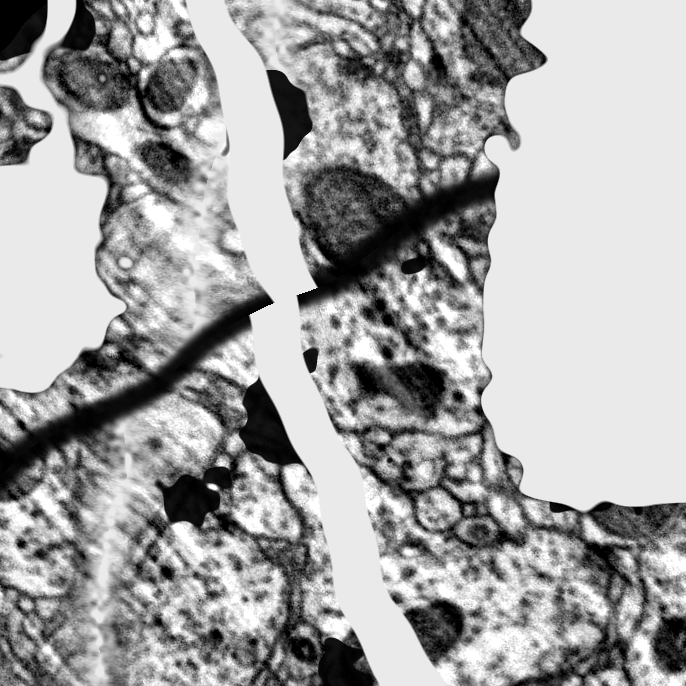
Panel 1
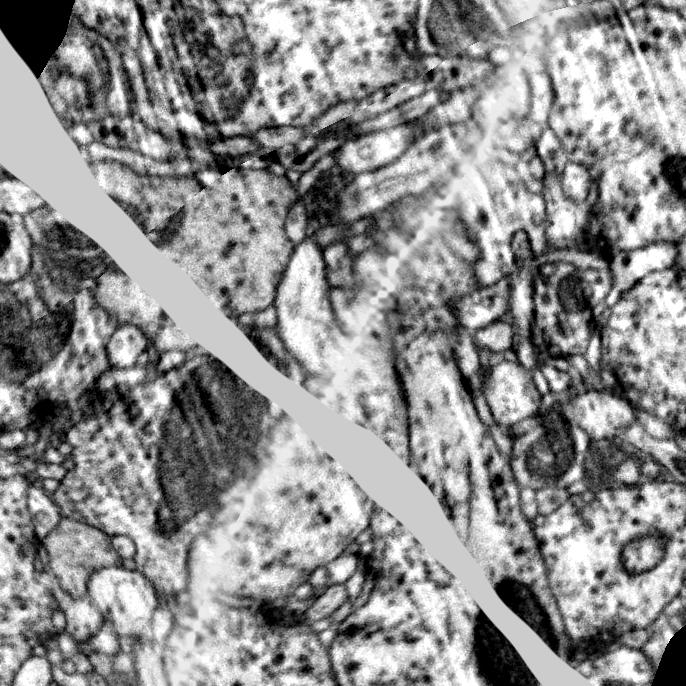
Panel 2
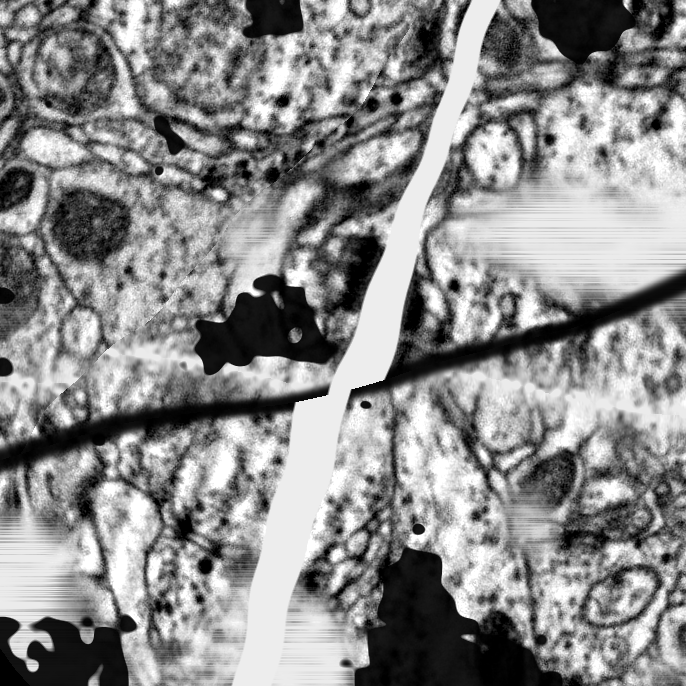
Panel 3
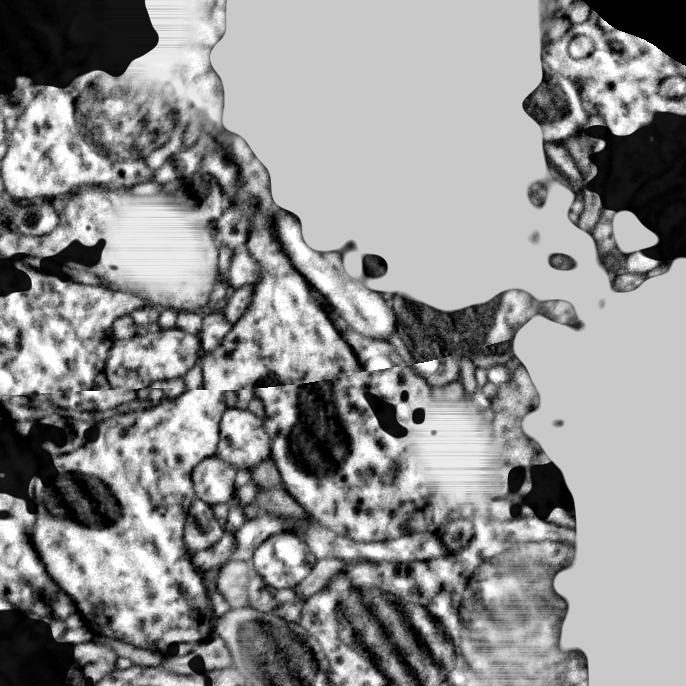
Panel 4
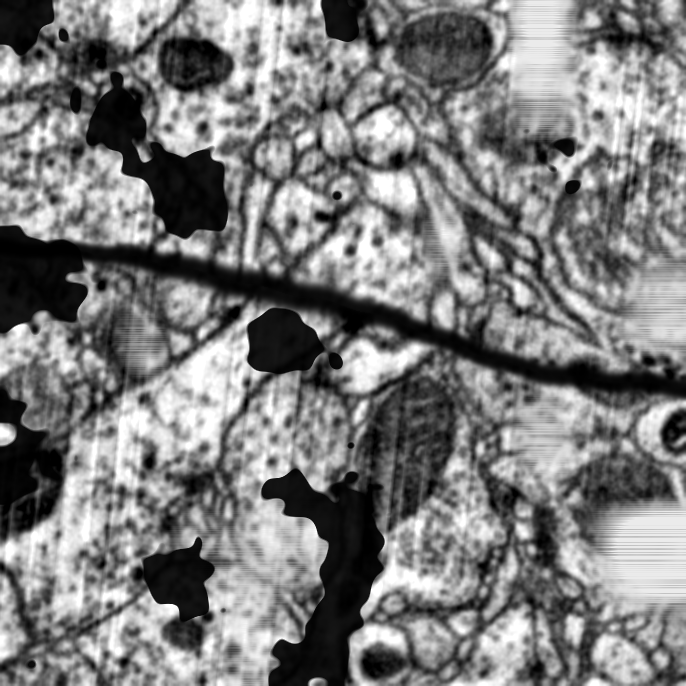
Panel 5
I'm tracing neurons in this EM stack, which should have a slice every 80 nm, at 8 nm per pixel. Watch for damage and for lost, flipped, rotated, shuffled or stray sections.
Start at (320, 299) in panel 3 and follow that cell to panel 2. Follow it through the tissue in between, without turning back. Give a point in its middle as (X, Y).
(338, 260)

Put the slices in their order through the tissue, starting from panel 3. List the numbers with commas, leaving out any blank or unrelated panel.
3, 2, 5, 1, 4

